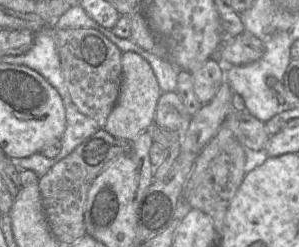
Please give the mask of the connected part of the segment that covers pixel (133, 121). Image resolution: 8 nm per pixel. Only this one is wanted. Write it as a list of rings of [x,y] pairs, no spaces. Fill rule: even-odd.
[[[135,52],[122,53],[122,82],[115,106],[107,117],[105,130],[111,135],[133,140],[154,123],[155,110],[161,90],[152,67]]]

